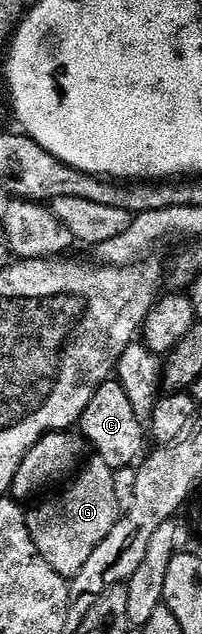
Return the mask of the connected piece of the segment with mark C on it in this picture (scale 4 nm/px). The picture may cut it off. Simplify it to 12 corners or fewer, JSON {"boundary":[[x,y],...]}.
{"boundary":[[117,378],[92,394],[80,432],[112,469],[137,465],[146,440]]}

